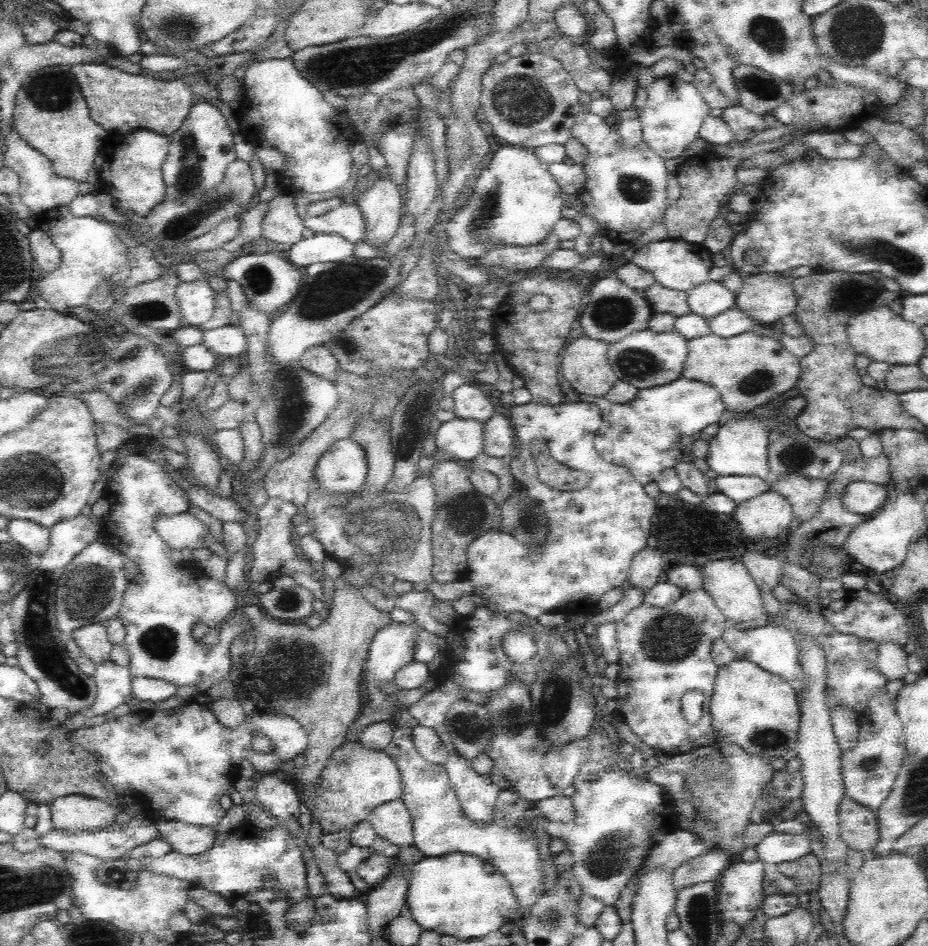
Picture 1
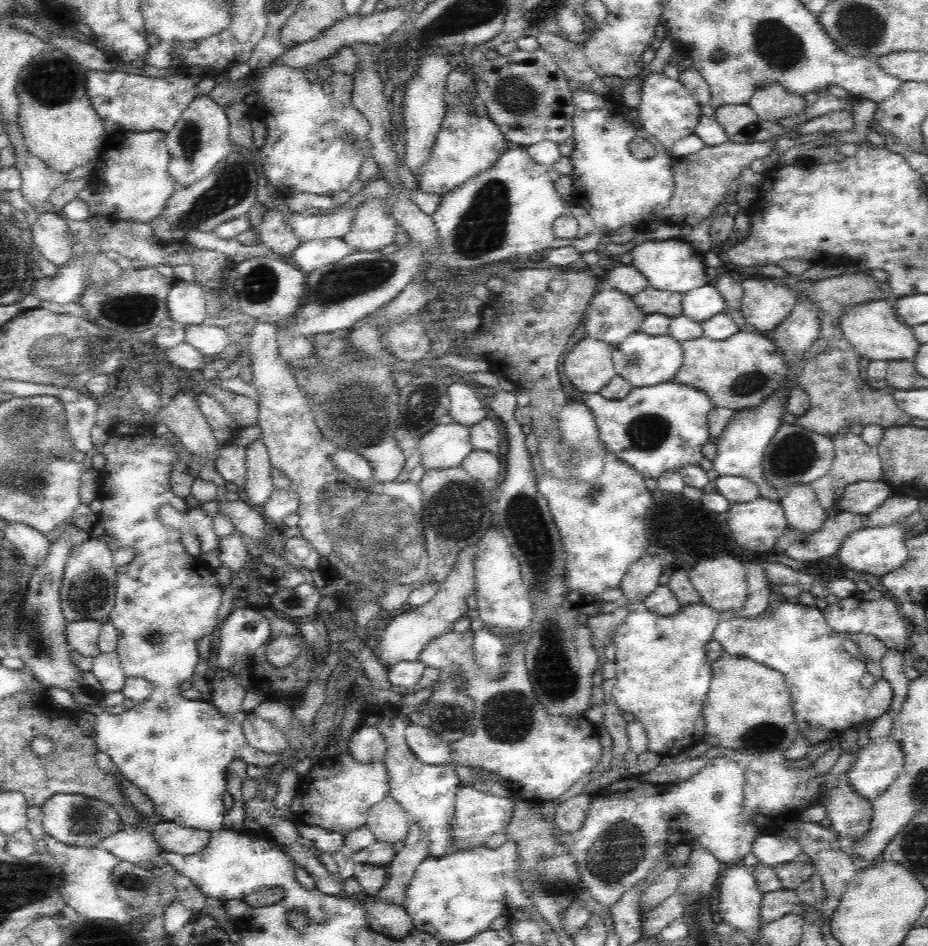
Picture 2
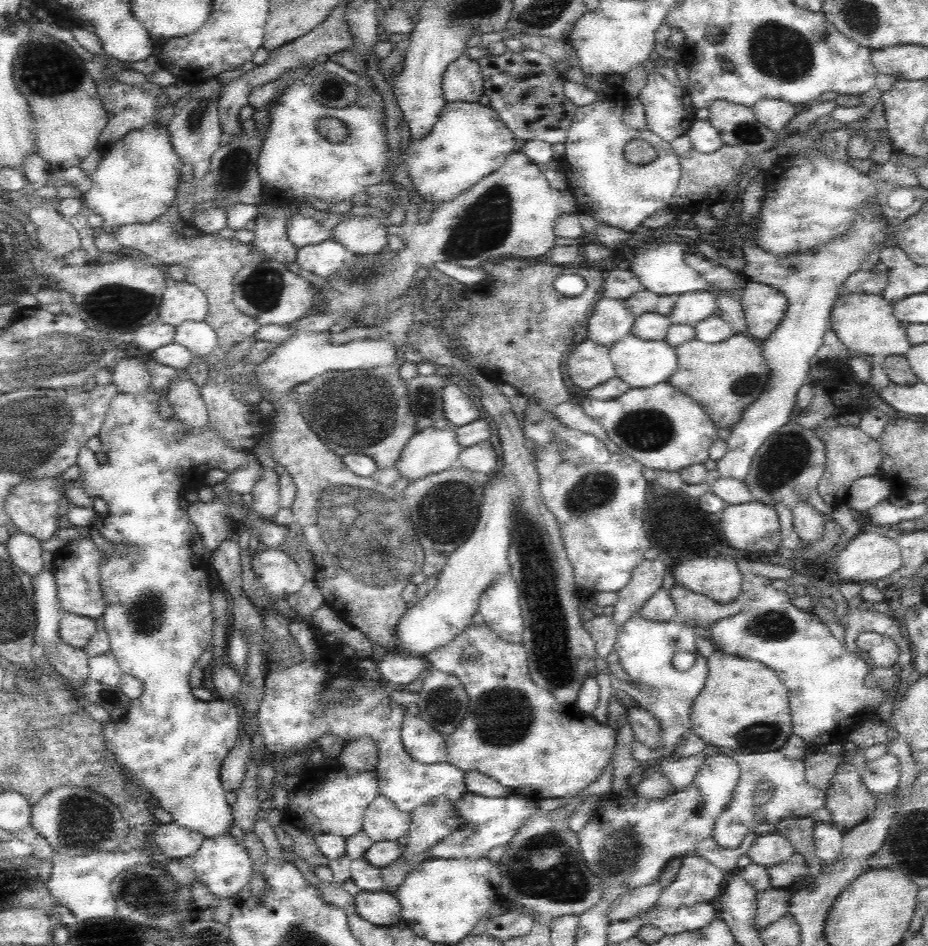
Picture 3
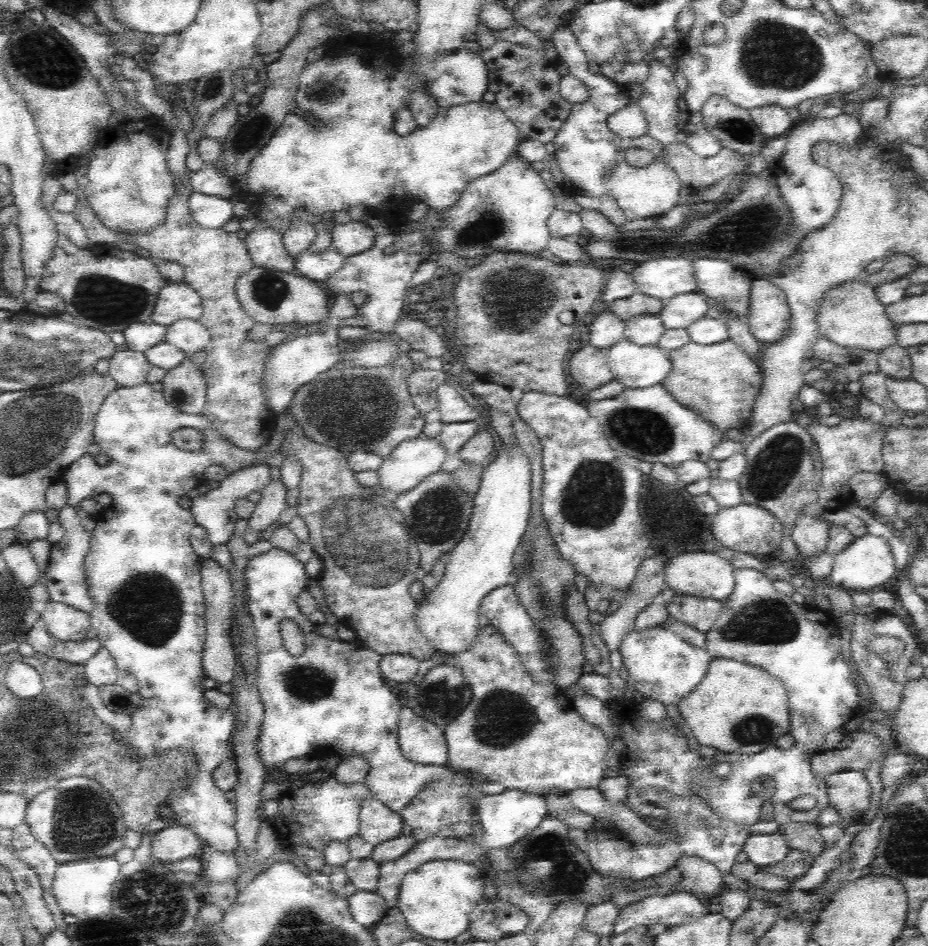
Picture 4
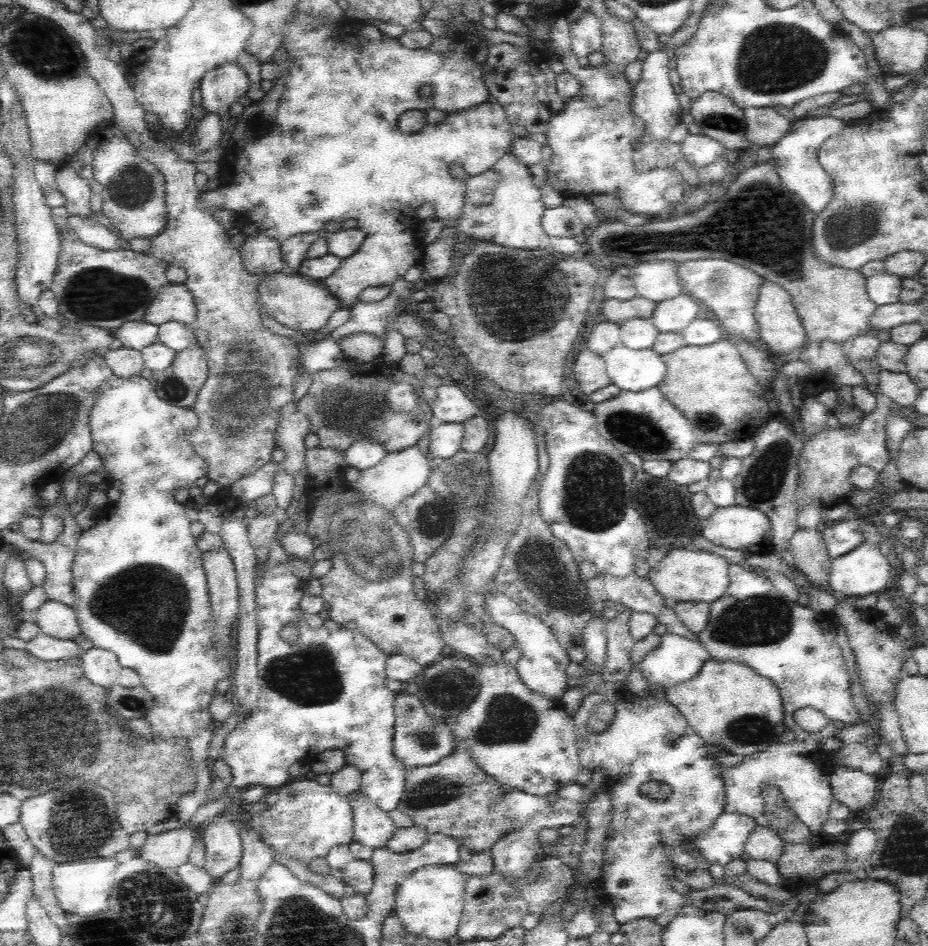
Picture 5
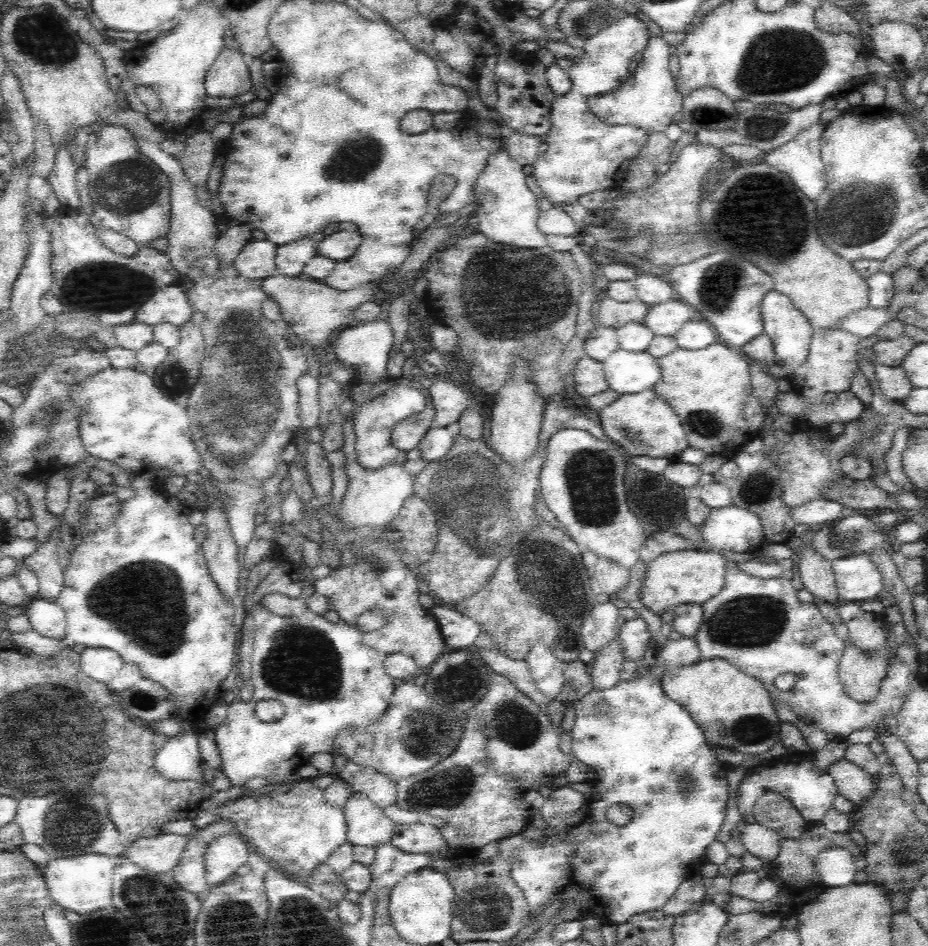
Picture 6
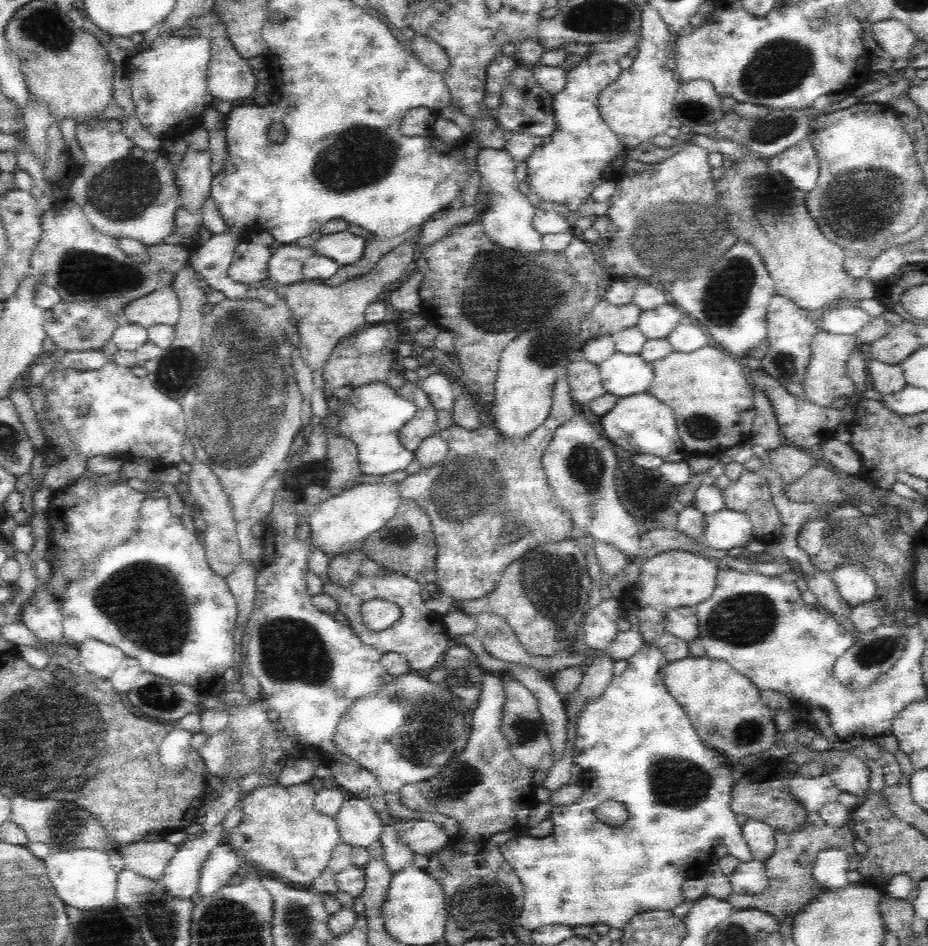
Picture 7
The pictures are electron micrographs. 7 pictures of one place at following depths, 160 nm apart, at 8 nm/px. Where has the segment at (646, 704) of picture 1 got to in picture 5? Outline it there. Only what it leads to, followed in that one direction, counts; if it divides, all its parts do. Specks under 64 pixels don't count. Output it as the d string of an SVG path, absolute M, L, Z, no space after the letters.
M661 630L660 644L648 651L638 668L649 684L668 689L696 676L708 659L710 655L700 640L690 640Z

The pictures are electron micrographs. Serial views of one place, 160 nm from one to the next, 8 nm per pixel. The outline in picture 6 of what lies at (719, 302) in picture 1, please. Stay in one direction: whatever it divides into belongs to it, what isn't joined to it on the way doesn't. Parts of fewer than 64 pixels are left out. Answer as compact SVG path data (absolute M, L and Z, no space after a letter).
M668 300L650 306L643 323L655 335L674 337L682 325L692 320L694 316L694 310L688 308L684 302Z

